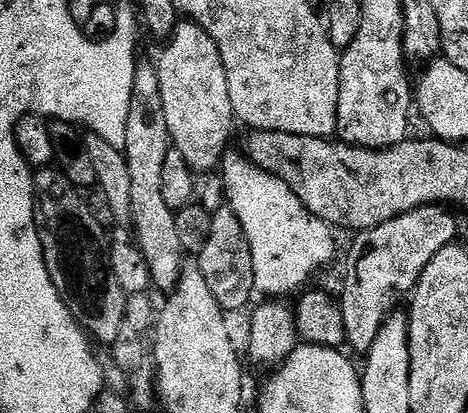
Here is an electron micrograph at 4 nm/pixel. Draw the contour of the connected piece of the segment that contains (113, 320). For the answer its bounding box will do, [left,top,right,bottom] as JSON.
[34,167,128,346]

